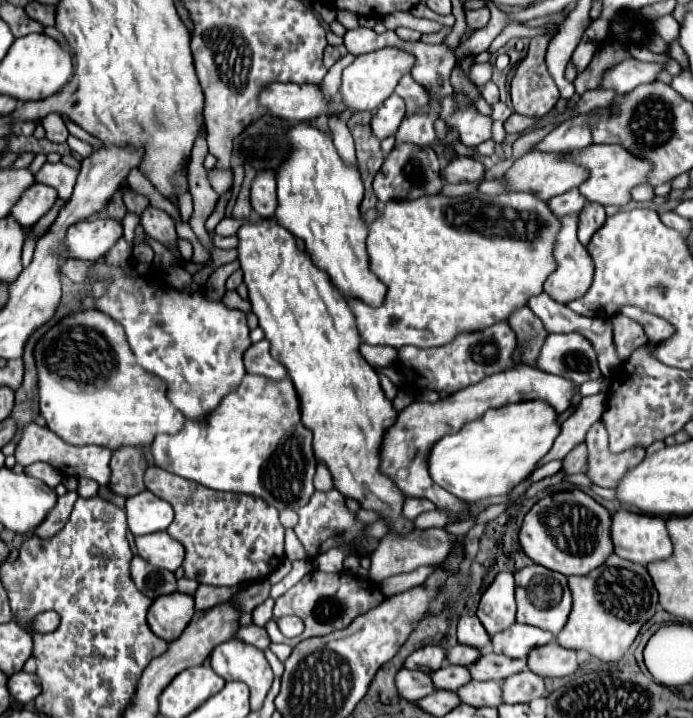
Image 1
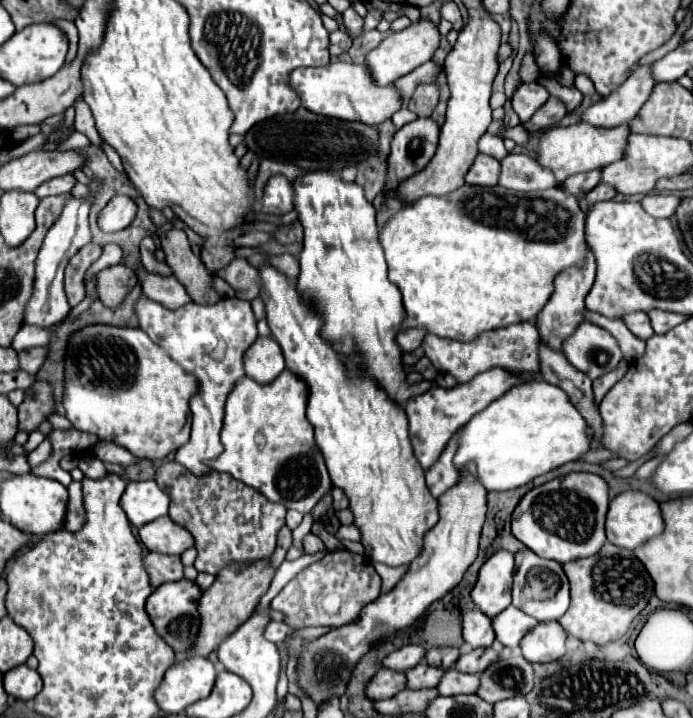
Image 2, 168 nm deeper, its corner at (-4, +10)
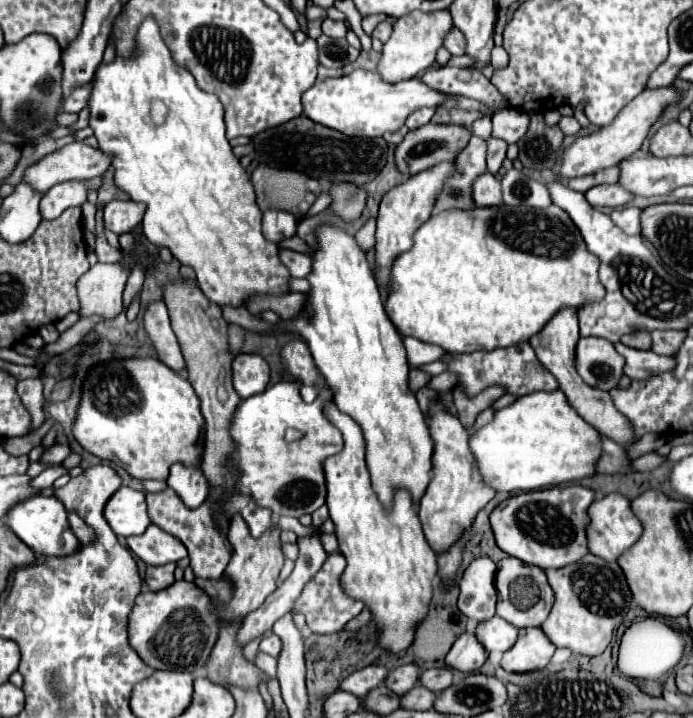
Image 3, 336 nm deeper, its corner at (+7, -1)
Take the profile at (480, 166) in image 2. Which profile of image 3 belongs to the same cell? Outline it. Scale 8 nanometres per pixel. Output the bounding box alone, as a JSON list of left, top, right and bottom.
[474,173,502,207]

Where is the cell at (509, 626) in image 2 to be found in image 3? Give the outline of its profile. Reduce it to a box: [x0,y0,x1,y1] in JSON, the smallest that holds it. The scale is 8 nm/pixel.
[476,615,518,657]

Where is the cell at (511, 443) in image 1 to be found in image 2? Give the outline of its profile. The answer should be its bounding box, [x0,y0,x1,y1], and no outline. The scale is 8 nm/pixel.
[453,380,589,492]

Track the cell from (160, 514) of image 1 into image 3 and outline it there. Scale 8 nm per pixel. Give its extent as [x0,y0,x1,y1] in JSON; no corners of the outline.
[104,487,150,539]

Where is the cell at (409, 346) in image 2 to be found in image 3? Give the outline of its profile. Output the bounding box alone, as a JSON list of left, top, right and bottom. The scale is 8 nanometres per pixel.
[402,337,446,367]

